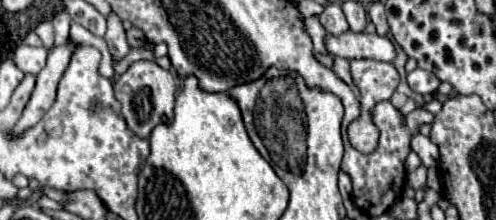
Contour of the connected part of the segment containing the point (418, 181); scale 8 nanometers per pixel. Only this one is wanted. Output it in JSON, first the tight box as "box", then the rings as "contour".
{"box":[407,164,427,190],"contour":[[[421,164],[415,172],[407,174],[407,186],[413,190],[423,190],[425,188],[425,180],[427,180],[427,168]]]}

